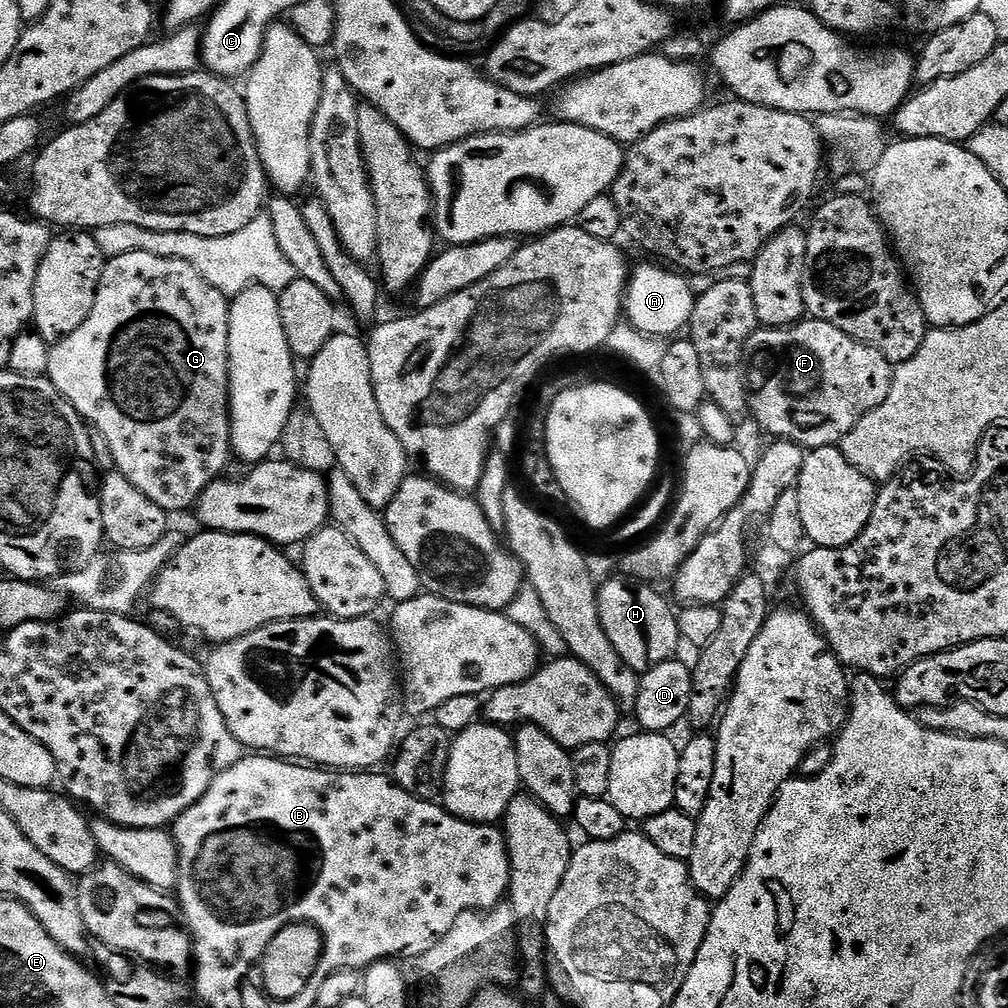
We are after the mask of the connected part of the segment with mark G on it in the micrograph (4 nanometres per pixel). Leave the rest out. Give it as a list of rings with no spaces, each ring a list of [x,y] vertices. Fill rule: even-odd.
[[[135,252],[135,253],[134,253],[134,254],[122,254],[122,255],[121,255],[121,256],[113,256],[113,257],[111,257],[111,259],[109,259],[109,260],[108,260],[108,261],[107,261],[107,263],[105,263],[105,265],[104,265],[104,273],[103,273],[103,274],[102,274],[102,278],[101,278],[101,279],[100,279],[100,285],[99,285],[99,286],[98,286],[98,290],[97,290],[97,291],[96,291],[96,301],[95,301],[95,302],[94,302],[94,310],[90,310],[90,318],[86,318],[86,322],[82,322],[82,326],[78,326],[78,330],[74,330],[74,334],[70,334],[70,335],[69,335],[69,336],[67,336],[67,337],[66,337],[66,338],[62,338],[62,339],[61,339],[61,340],[57,340],[57,341],[55,341],[55,343],[53,343],[53,344],[52,344],[52,345],[51,345],[51,347],[49,347],[49,350],[48,350],[48,353],[49,353],[49,354],[50,354],[50,366],[49,366],[49,367],[48,367],[48,371],[47,371],[47,373],[46,373],[46,375],[47,375],[47,377],[48,377],[48,379],[49,379],[49,380],[51,380],[51,382],[52,382],[52,384],[53,384],[53,386],[55,386],[55,387],[56,387],[56,388],[57,388],[57,390],[58,390],[58,391],[59,391],[59,392],[61,392],[61,394],[63,394],[63,395],[64,395],[64,396],[65,396],[65,398],[67,398],[67,399],[68,399],[68,401],[69,401],[69,402],[71,402],[71,404],[72,404],[72,405],[73,405],[73,406],[74,406],[74,410],[75,410],[75,411],[76,411],[76,413],[77,413],[77,414],[79,414],[79,415],[80,415],[80,418],[81,418],[81,420],[83,420],[83,421],[85,421],[85,422],[87,422],[87,423],[88,423],[88,424],[89,424],[89,425],[91,425],[91,427],[92,427],[92,428],[93,428],[93,429],[95,429],[95,431],[98,431],[98,432],[100,432],[100,433],[101,433],[101,434],[102,434],[102,438],[106,438],[106,442],[107,442],[107,443],[108,443],[108,445],[109,445],[109,446],[110,446],[110,454],[111,454],[111,455],[112,455],[112,463],[113,463],[113,465],[114,465],[114,468],[115,468],[115,471],[117,471],[117,472],[120,472],[120,473],[122,473],[122,475],[124,475],[124,476],[125,476],[125,477],[126,477],[126,478],[127,478],[127,479],[128,479],[128,480],[129,480],[129,481],[130,481],[130,482],[134,482],[134,486],[138,486],[138,490],[142,490],[142,494],[146,494],[146,498],[150,498],[150,502],[154,502],[154,503],[155,503],[155,504],[156,504],[156,505],[157,505],[157,506],[158,506],[158,507],[160,507],[160,509],[161,509],[161,510],[162,510],[162,511],[164,511],[164,512],[166,512],[166,513],[169,513],[169,514],[175,514],[175,512],[184,512],[184,511],[186,511],[186,510],[187,510],[187,508],[188,508],[188,511],[189,511],[189,509],[191,509],[191,508],[192,508],[192,507],[193,507],[193,505],[195,505],[195,503],[196,503],[196,500],[197,500],[197,499],[198,499],[198,498],[199,498],[199,496],[200,496],[200,495],[201,495],[201,494],[202,494],[202,490],[206,490],[206,486],[210,486],[210,485],[211,485],[211,484],[213,484],[213,483],[214,483],[214,481],[216,481],[216,479],[218,479],[218,477],[219,477],[219,476],[220,476],[220,475],[221,475],[221,473],[223,473],[223,472],[220,472],[220,471],[222,471],[222,470],[223,470],[223,468],[224,468],[224,467],[226,467],[226,466],[227,466],[227,464],[228,464],[228,456],[229,456],[229,460],[230,460],[230,453],[231,453],[231,452],[232,452],[232,417],[231,417],[231,415],[230,415],[230,413],[229,413],[229,410],[228,410],[228,335],[229,335],[229,334],[230,334],[230,314],[229,314],[229,313],[228,313],[228,310],[229,310],[229,307],[230,307],[230,300],[229,300],[229,297],[226,297],[226,296],[223,296],[223,294],[221,294],[221,293],[220,293],[220,292],[219,292],[219,291],[218,291],[218,290],[214,290],[214,286],[210,286],[210,282],[206,282],[206,278],[202,278],[202,274],[198,274],[198,270],[194,270],[194,266],[190,266],[190,262],[182,262],[182,261],[181,261],[181,260],[179,260],[179,259],[178,259],[178,258],[158,258],[158,254],[146,254],[146,253],[145,253],[145,252]]]

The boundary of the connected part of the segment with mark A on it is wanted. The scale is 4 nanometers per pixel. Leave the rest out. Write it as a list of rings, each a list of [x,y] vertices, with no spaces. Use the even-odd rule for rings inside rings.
[[[640,264],[637,268],[635,265],[631,269],[628,291],[624,297],[624,312],[627,323],[636,331],[657,338],[672,338],[683,333],[692,320],[697,293],[689,281],[688,284],[684,281],[687,279],[679,271],[656,264]]]

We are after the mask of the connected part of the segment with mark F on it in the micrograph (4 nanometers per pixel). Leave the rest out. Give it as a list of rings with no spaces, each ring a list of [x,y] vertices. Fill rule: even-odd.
[[[805,318],[799,324],[789,324],[786,328],[765,328],[761,327],[748,340],[747,347],[752,348],[756,352],[769,352],[776,359],[776,369],[772,372],[772,377],[761,386],[760,389],[755,389],[754,395],[750,400],[750,416],[751,419],[756,419],[760,423],[760,428],[764,432],[769,432],[777,441],[790,444],[799,444],[805,450],[813,448],[831,448],[839,445],[841,440],[846,438],[846,434],[850,434],[850,430],[854,430],[854,426],[863,416],[870,414],[870,410],[874,410],[878,406],[882,406],[882,402],[886,402],[886,398],[890,394],[890,386],[892,385],[892,374],[894,365],[884,357],[878,350],[874,350],[870,344],[863,344],[861,340],[855,340],[854,337],[848,336],[842,330],[838,330],[838,326],[830,326],[830,322],[822,322]]]

